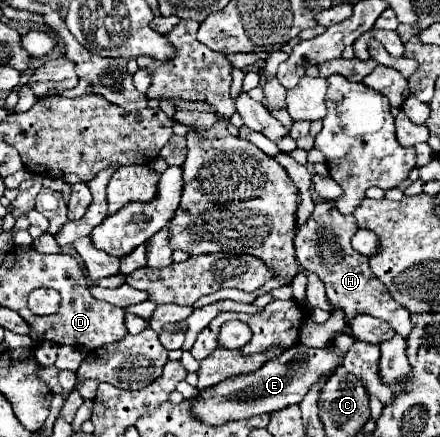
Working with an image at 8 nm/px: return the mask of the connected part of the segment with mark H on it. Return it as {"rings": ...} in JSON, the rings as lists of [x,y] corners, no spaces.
{"rings":[[[318,201],[312,215],[298,229],[298,233],[294,237],[296,259],[304,269],[314,271],[324,281],[326,297],[328,297],[328,303],[332,305],[330,313],[334,313],[338,309],[344,311],[346,323],[350,323],[352,317],[362,315],[362,313],[384,319],[406,339],[412,331],[410,313],[400,303],[396,303],[392,299],[392,295],[388,295],[388,289],[384,287],[384,283],[380,283],[380,279],[376,279],[376,275],[372,275],[368,257],[364,257],[352,249],[350,239],[356,231],[358,231],[358,227],[356,227],[356,219],[352,215],[344,217],[334,207],[334,203]]]}

